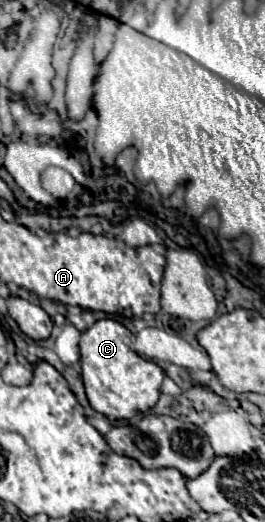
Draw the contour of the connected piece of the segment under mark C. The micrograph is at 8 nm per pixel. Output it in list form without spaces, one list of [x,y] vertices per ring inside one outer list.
[[[112,318],[94,322],[80,336],[80,364],[86,396],[90,406],[108,420],[130,420],[138,412],[148,412],[160,396],[164,370],[156,362],[138,356],[132,344],[134,334]]]

